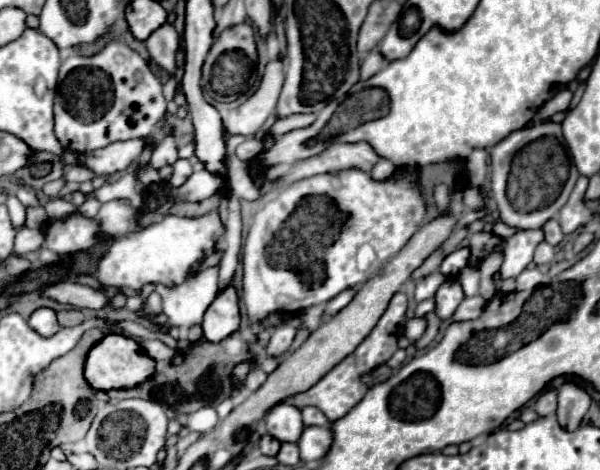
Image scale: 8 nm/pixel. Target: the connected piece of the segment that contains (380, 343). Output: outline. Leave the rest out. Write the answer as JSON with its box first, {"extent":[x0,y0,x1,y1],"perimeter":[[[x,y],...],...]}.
{"extent":[291,293,407,421],"perimeter":[[[395,293],[385,309],[385,313],[381,315],[379,323],[373,327],[371,335],[351,353],[347,355],[337,367],[333,367],[317,385],[313,385],[309,391],[295,395],[295,399],[291,399],[291,405],[295,405],[297,409],[303,409],[307,405],[313,405],[317,409],[321,409],[329,421],[337,421],[339,417],[343,417],[347,411],[351,411],[367,393],[367,385],[361,381],[361,377],[365,373],[371,373],[375,367],[383,365],[385,361],[389,361],[389,357],[397,351],[397,339],[399,339],[399,325],[405,319],[405,311],[407,311],[407,297],[405,293]]]}

